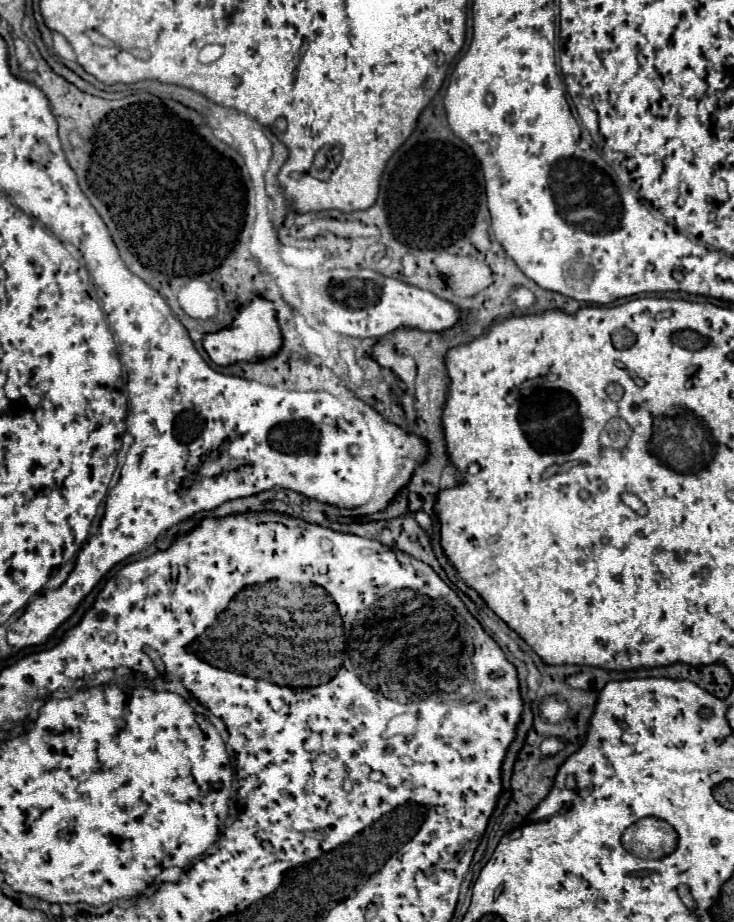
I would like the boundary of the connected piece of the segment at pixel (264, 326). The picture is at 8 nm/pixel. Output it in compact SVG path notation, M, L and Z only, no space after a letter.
M252 297L248 303L238 307L236 317L232 319L230 325L226 325L220 331L204 335L204 349L208 357L220 367L228 367L240 361L258 363L260 359L270 359L282 351L282 345L284 345L284 337L278 325L276 309L264 297Z

